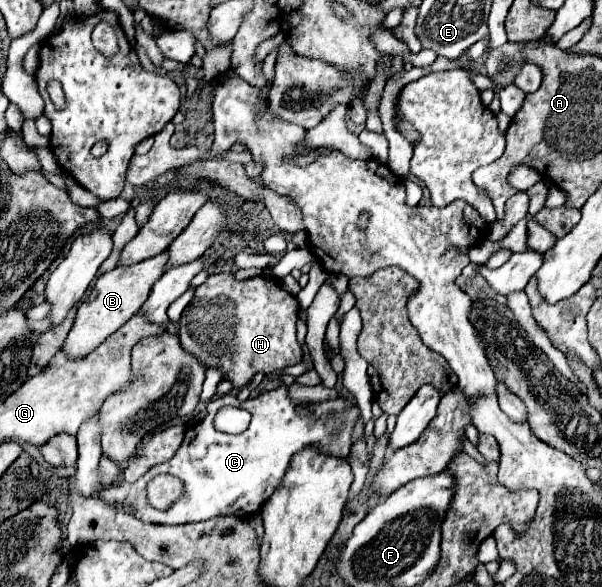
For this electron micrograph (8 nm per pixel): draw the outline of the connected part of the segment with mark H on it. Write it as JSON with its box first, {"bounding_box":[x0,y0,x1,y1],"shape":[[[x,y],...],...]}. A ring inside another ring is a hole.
{"bounding_box":[178,273,302,389],"shape":[[[230,273],[210,275],[206,283],[196,289],[194,299],[184,309],[178,321],[178,337],[182,349],[190,355],[198,357],[202,365],[220,367],[224,379],[232,383],[234,389],[246,387],[256,373],[264,373],[268,377],[272,371],[282,371],[290,365],[296,365],[302,359],[302,349],[296,339],[296,321],[298,321],[300,305],[292,293],[288,293],[278,277],[252,277],[252,279],[234,279]]]}

